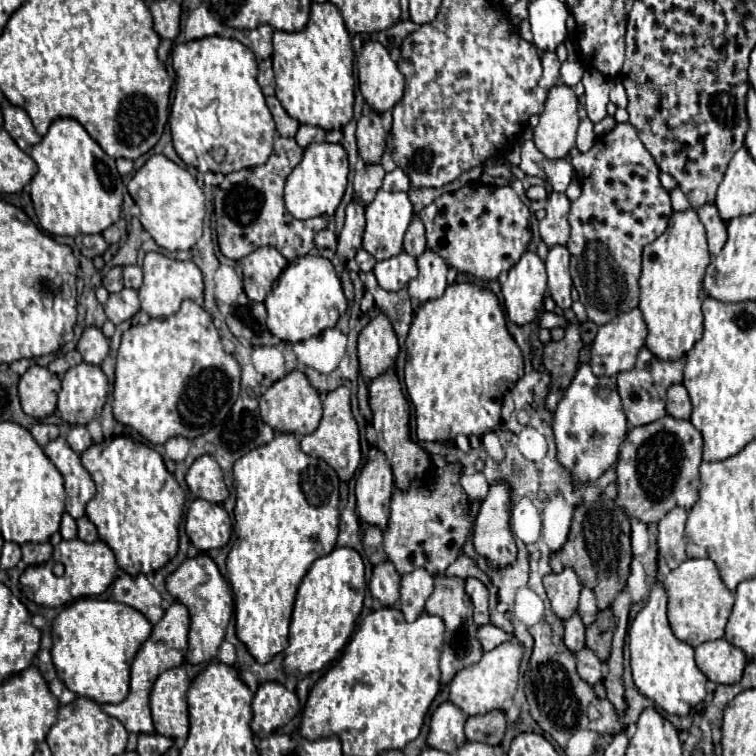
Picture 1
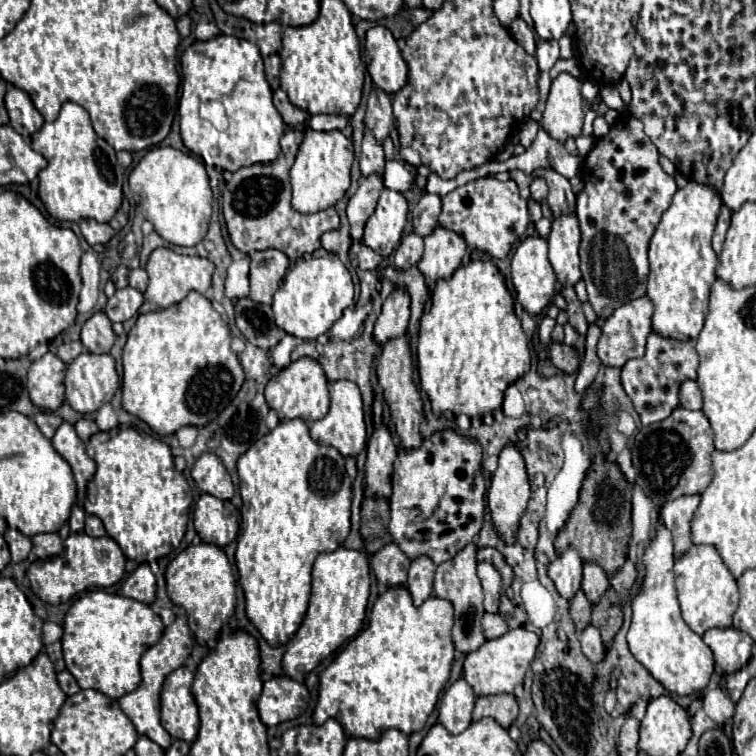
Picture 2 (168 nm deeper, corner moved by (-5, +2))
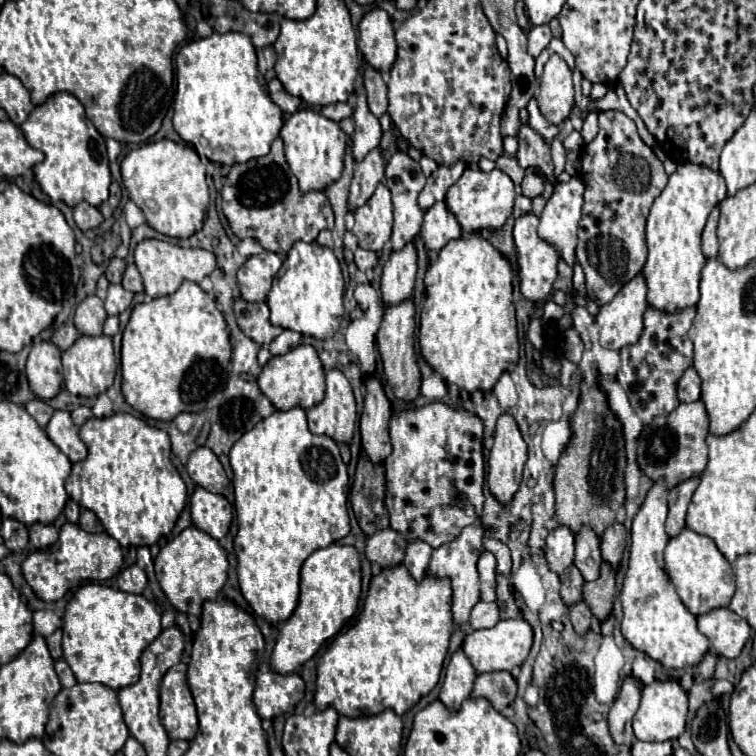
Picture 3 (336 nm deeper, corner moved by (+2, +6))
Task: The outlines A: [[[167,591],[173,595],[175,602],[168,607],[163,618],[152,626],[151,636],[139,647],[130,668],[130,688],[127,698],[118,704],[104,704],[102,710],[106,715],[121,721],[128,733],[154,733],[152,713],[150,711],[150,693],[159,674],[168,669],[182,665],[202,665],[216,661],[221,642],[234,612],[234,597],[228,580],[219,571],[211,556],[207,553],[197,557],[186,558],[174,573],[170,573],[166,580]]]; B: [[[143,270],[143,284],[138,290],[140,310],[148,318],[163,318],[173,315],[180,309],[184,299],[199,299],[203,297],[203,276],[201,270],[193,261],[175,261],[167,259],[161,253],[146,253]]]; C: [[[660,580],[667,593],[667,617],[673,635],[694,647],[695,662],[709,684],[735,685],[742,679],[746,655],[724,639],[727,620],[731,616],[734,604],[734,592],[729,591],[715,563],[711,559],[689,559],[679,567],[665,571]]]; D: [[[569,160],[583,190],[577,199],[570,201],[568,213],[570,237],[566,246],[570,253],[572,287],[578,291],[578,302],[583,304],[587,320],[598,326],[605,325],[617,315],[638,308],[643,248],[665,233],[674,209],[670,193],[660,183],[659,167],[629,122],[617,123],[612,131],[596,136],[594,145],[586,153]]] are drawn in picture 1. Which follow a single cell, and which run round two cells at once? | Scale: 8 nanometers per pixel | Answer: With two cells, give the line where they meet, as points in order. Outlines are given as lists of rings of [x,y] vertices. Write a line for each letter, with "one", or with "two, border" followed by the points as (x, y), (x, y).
A: two, border (175, 600), (187, 609), (189, 616), (187, 649), (184, 655), (185, 664)
B: one
C: two, border (723, 639), (709, 640), (694, 648)
D: one

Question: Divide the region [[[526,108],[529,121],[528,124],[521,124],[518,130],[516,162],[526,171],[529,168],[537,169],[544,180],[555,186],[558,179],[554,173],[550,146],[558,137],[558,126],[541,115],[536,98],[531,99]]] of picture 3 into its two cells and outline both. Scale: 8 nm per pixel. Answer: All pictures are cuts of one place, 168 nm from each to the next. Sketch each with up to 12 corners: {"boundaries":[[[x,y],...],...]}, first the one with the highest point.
{"boundaries":[[[536,98],[526,108],[529,127],[551,146],[558,126],[541,115]],[[521,124],[515,158],[526,171],[535,168],[557,185],[550,145]]]}

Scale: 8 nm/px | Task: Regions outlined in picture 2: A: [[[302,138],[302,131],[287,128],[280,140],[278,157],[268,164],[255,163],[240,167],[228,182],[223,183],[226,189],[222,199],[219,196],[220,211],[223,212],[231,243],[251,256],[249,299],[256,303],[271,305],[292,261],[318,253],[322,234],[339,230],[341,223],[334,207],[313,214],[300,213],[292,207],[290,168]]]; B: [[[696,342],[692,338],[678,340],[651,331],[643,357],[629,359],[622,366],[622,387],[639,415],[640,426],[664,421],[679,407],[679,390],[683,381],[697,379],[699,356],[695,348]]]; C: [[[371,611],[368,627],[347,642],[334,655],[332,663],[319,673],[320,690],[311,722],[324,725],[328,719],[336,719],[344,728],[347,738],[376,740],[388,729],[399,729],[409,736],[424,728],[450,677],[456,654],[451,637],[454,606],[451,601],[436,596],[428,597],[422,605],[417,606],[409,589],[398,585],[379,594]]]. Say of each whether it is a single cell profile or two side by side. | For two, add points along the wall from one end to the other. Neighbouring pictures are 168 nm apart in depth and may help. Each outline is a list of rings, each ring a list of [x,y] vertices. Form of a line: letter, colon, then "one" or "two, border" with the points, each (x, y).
A: two, border (249, 254), (257, 249), (275, 248), (281, 250), (291, 261)
B: one
C: one

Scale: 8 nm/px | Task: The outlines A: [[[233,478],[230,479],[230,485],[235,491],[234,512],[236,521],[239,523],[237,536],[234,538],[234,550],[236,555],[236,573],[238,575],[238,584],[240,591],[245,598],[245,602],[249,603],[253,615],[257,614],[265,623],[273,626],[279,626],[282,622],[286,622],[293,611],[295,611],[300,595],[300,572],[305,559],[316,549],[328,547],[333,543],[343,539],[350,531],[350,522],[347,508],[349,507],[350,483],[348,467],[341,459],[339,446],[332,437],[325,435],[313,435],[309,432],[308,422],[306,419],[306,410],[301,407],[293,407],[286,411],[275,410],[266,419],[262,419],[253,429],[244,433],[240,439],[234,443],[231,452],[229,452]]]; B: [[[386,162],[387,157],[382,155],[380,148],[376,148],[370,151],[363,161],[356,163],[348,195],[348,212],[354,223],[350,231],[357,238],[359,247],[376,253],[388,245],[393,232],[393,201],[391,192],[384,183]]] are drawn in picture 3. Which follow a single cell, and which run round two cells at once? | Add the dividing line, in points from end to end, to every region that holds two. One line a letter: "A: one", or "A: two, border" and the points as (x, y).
A: one
B: two, border (383, 182), (374, 189), (372, 195), (352, 215)

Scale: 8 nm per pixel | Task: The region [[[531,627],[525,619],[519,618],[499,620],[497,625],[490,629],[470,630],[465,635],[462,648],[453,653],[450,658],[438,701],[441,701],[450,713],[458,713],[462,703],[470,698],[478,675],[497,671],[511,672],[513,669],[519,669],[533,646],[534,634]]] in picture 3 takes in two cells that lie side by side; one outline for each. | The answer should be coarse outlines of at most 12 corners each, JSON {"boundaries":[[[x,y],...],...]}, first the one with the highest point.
{"boundaries":[[[523,618],[470,630],[462,651],[476,673],[525,662],[533,629]],[[462,648],[448,663],[438,701],[458,713],[478,674]]]}

